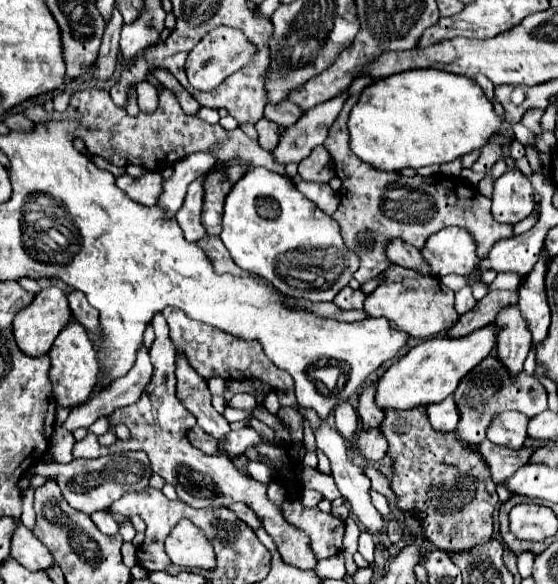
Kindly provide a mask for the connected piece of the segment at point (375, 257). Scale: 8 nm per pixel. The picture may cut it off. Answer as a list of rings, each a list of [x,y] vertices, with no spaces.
[[[349,96],[339,118],[331,126],[329,136],[323,146],[329,150],[329,154],[335,162],[335,174],[341,180],[341,190],[339,190],[341,204],[331,218],[339,224],[343,242],[349,248],[357,248],[355,236],[357,236],[357,232],[365,232],[365,230],[369,230],[375,238],[373,250],[369,250],[369,252],[361,250],[361,254],[359,254],[361,264],[359,264],[359,270],[353,274],[353,278],[359,284],[365,284],[367,280],[375,278],[377,274],[381,274],[389,268],[385,250],[393,238],[401,238],[403,242],[423,250],[423,246],[431,234],[435,234],[447,226],[463,226],[465,230],[469,230],[473,234],[473,238],[477,242],[477,256],[483,258],[495,246],[495,240],[513,236],[511,224],[499,224],[493,220],[491,200],[481,196],[477,190],[473,190],[471,186],[467,186],[461,180],[445,178],[441,174],[435,174],[431,178],[421,178],[421,176],[405,178],[399,172],[383,172],[383,170],[371,168],[371,164],[363,164],[363,160],[359,160],[351,152],[349,136],[347,136],[347,118],[349,118],[349,112],[355,106],[355,102],[357,102],[357,96]]]

